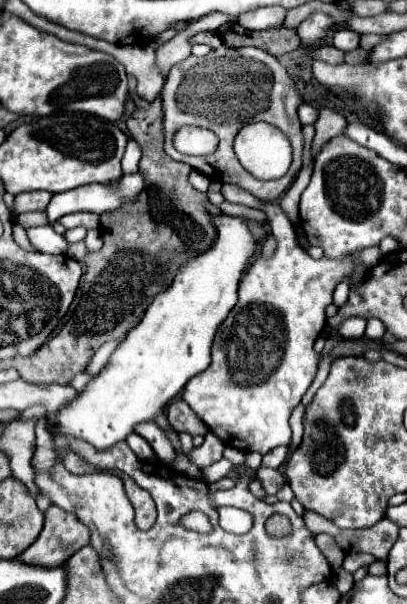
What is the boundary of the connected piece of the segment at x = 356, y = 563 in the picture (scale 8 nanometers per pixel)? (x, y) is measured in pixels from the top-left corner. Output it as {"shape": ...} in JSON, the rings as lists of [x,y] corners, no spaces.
{"shape":[[[347,553],[345,561],[343,561],[343,569],[349,573],[355,573],[361,565],[371,565],[375,559],[367,553]]]}

